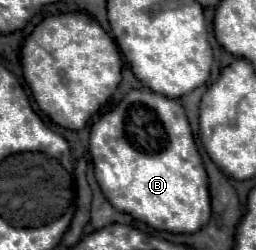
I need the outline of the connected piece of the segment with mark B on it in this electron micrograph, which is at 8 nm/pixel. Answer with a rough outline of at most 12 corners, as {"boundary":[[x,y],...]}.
{"boundary":[[132,89],[92,125],[118,211],[170,233],[210,219],[176,99]]}

